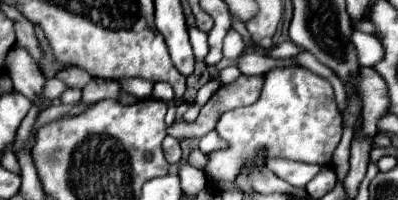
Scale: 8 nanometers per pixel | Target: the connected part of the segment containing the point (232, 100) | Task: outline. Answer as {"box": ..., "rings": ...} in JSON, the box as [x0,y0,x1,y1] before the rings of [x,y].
{"box":[169,75,265,135],"rings":[[[241,75],[235,83],[229,85],[221,85],[217,89],[217,93],[213,93],[213,97],[203,105],[197,121],[183,125],[181,121],[173,123],[169,133],[173,135],[205,135],[209,131],[215,129],[219,117],[235,107],[241,105],[251,105],[257,101],[261,87],[263,87],[263,77],[265,75]]]}

